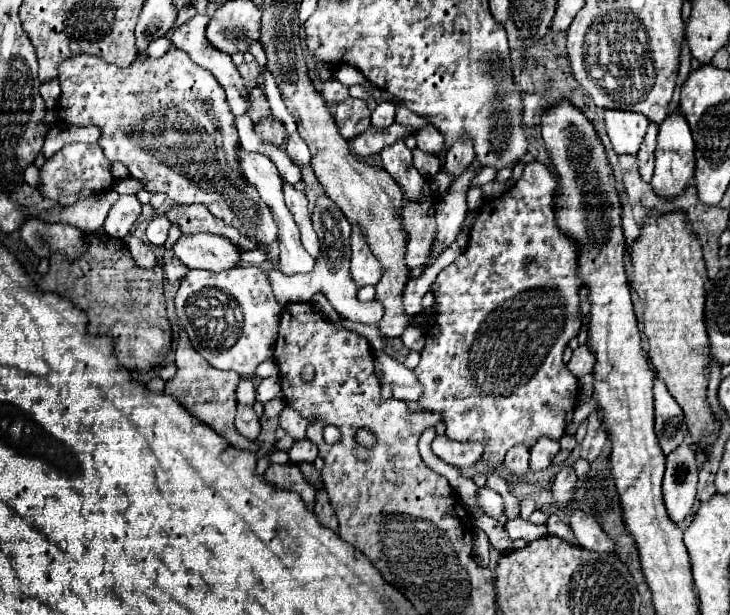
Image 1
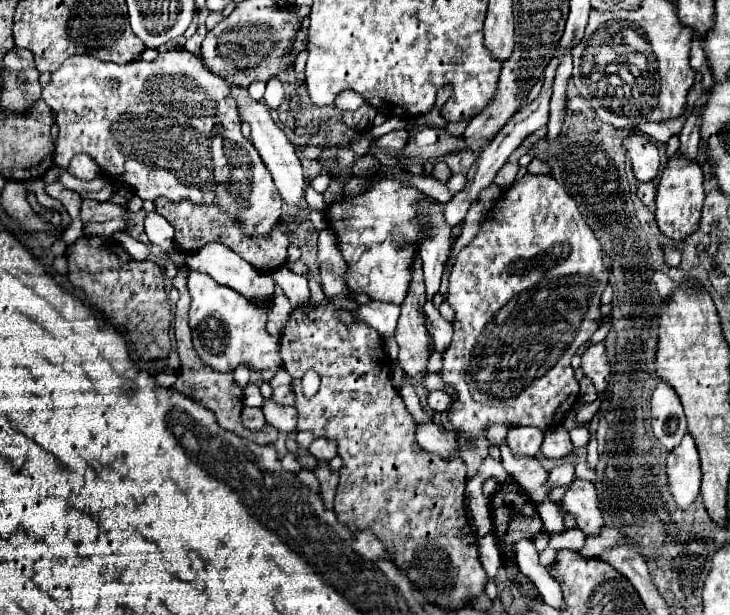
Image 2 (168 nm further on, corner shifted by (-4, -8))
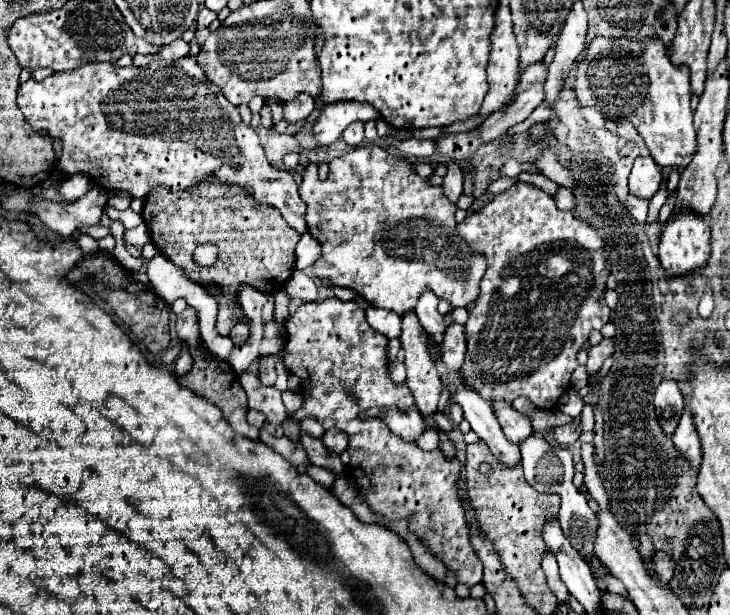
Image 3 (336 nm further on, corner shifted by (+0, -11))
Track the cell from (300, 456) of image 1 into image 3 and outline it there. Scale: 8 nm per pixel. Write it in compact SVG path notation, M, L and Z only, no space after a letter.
M329 429L329 431L323 435L321 441L325 443L325 447L327 447L329 451L333 451L333 453L337 453L337 455L341 455L341 453L347 449L347 435L345 435L343 431L339 431L339 429Z

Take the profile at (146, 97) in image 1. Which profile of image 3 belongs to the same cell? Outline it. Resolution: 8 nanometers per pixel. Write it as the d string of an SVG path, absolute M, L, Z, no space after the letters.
M187 55L187 57L181 57L177 61L171 61L171 63L165 63L165 61L151 61L147 67L115 67L115 65L109 65L109 63L85 63L85 67L77 67L77 69L71 69L71 71L61 71L61 73L53 73L51 77L43 79L43 81L25 81L19 85L19 91L17 91L17 105L21 107L25 119L29 121L29 125L33 129L47 129L47 133L51 137L57 137L61 139L63 143L63 151L61 151L61 157L57 161L57 169L59 171L65 171L69 175L73 173L83 173L87 177L93 179L95 185L99 185L101 189L107 189L107 191L127 191L131 197L145 197L149 191L153 191L153 187L165 187L169 191L187 191L189 187L195 187L197 183L201 183L201 179L217 179L221 183L225 183L227 187L241 187L245 189L255 201L257 205L273 205L277 207L283 215L285 215L285 221L297 231L297 233L307 233L307 223L305 223L305 203L303 199L299 197L297 193L297 185L295 185L295 179L291 173L287 171L279 171L275 169L267 157L265 157L265 151L259 143L259 137L257 133L245 125L241 121L241 115L239 115L239 109L229 103L229 99L225 99L225 95L221 95L219 87L215 83L209 83L209 79L205 79L205 73L201 71L201 67L197 65L195 57Z

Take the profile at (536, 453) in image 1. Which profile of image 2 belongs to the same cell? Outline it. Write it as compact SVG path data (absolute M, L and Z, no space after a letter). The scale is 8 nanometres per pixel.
M557 426L553 430L545 432L545 440L541 444L541 452L547 460L561 460L567 454L573 452L573 444L569 438L569 432L563 426Z

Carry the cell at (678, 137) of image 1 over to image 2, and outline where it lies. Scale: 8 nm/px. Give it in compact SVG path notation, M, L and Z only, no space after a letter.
M677 154L673 160L667 162L667 168L663 170L663 176L659 180L659 190L657 190L657 198L655 198L657 226L661 228L661 232L667 238L671 238L675 242L683 242L699 226L703 200L705 200L705 192L703 192L701 168L697 168L697 162L689 162Z

